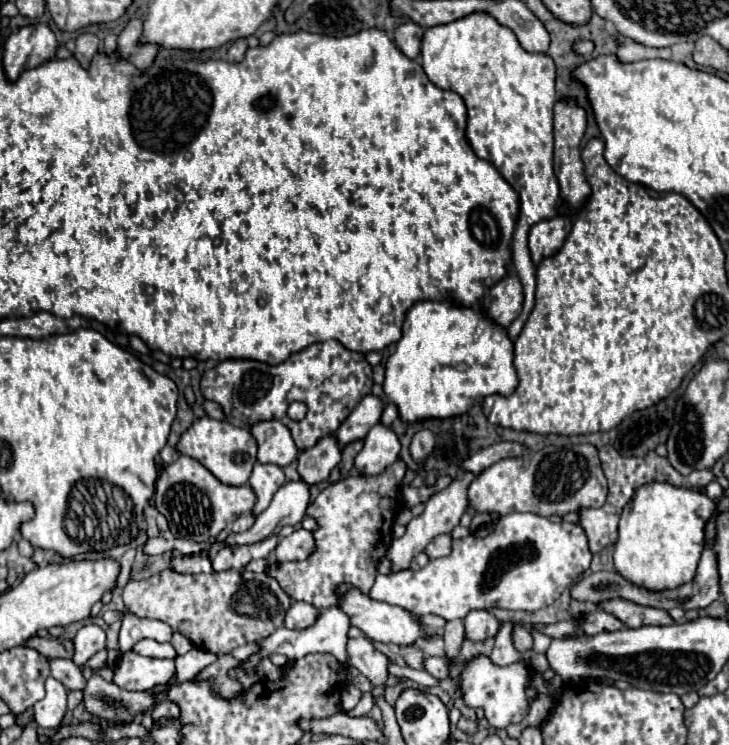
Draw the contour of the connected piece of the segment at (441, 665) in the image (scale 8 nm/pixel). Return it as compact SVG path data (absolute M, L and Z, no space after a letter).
M439 656L425 658L425 660L423 660L423 666L425 666L425 670L427 670L433 678L447 678L447 676L449 676L449 670L447 670L447 666L445 666L445 660L439 658Z

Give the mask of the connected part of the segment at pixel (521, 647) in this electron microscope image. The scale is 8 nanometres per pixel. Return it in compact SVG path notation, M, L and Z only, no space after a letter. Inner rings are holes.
M515 623L512 630L512 639L515 648L520 652L530 650L533 646L533 638L527 626Z

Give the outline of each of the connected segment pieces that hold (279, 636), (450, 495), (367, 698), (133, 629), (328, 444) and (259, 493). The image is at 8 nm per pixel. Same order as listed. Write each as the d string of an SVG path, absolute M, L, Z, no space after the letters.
M331 606L329 610L321 612L321 616L317 618L317 622L311 628L305 628L305 630L279 628L279 630L275 630L271 636L263 638L259 642L259 650L255 654L251 654L249 658L241 660L237 668L241 668L247 674L255 674L259 660L269 658L271 654L283 654L289 660L297 660L297 658L303 658L307 654L331 654L339 660L339 664L349 666L349 660L347 660L347 630L349 630L349 626L351 626L349 616L339 606Z
M467 472L461 480L453 480L451 486L447 486L445 490L433 494L427 502L425 502L425 510L415 516L409 524L407 524L407 530L401 538L395 538L391 542L391 548L387 550L387 558L391 560L391 574L395 572L401 572L401 570L407 570L411 560L439 534L449 534L457 524L459 524L459 518L463 512L467 512L467 486L469 482L475 478L475 474Z
M363 692L359 704L357 704L349 714L351 714L351 716L363 716L363 714L367 714L371 708L373 708L373 696L371 696L371 692Z
M125 610L121 614L121 630L119 630L119 650L127 652L133 648L135 642L143 638L153 638L157 642L171 642L171 626L161 622L161 620L149 620L149 618L139 618L133 612Z
M333 436L321 438L313 448L305 450L297 458L297 472L309 486L321 484L329 478L329 472L339 464L341 450Z
M257 462L253 466L253 474L251 474L251 480L249 480L249 486L253 488L253 492L257 496L257 502L255 502L253 510L251 510L251 514L253 516L261 514L269 506L273 494L283 484L285 484L285 474L283 474L283 470L279 466L275 466L275 464L259 464Z

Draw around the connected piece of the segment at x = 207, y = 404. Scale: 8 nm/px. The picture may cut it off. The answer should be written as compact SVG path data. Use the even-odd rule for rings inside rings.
M203 400L203 410L205 410L205 414L207 414L209 418L225 420L225 414L223 414L221 406L219 406L219 404L215 404L215 402L211 402L211 400Z

